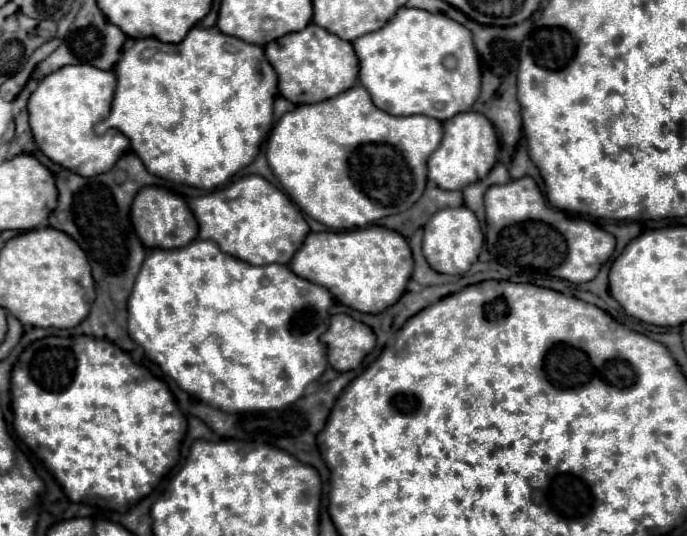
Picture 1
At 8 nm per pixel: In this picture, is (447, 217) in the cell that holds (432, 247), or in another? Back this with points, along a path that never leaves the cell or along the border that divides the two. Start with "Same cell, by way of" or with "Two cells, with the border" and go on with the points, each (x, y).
Same cell, by way of (432, 244)

